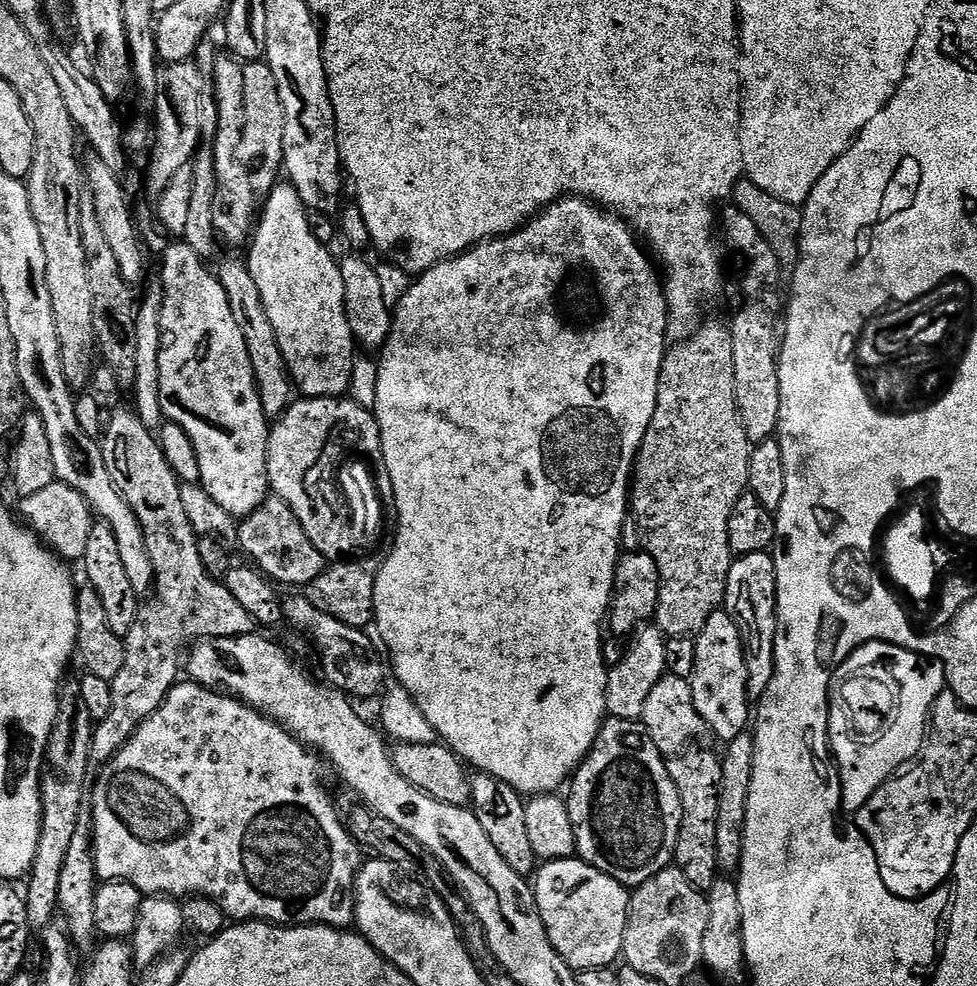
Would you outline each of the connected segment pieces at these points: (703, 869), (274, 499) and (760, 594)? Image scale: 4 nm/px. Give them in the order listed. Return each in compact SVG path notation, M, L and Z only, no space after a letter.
M700 746L689 747L668 760L670 778L674 778L674 786L678 790L682 802L682 822L676 843L674 864L682 874L686 874L686 878L694 887L707 894L712 889L713 882L718 879L716 839L718 838L718 798L722 786L722 766L720 765L721 757L717 753L715 756L712 752L703 752L702 749L696 747Z
M269 495L268 499L255 508L249 516L243 517L238 524L238 547L249 556L251 563L259 568L269 580L277 585L300 584L307 586L314 582L326 569L323 554L306 538L302 522L290 510L290 506L280 496Z
M768 552L737 557L727 576L725 611L738 625L744 642L744 661L747 668L747 696L751 703L759 703L769 688L776 663L774 642L776 641L777 582L775 557Z

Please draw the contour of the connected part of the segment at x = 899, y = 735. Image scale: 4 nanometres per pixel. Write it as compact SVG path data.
M868 644L862 652L836 652L826 666L826 722L824 722L824 756L838 784L836 810L856 808L874 790L874 786L890 774L904 770L916 756L924 740L930 700L940 688L942 670L936 662L920 660L902 650L880 644Z

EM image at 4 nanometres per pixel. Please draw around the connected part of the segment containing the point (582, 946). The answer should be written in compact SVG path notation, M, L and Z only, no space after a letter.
M573 858L570 860L550 860L541 863L534 873L536 905L544 923L546 934L558 950L558 954L568 961L573 970L593 967L594 962L616 962L624 950L624 935L628 921L629 889L614 878L602 874L593 864Z

